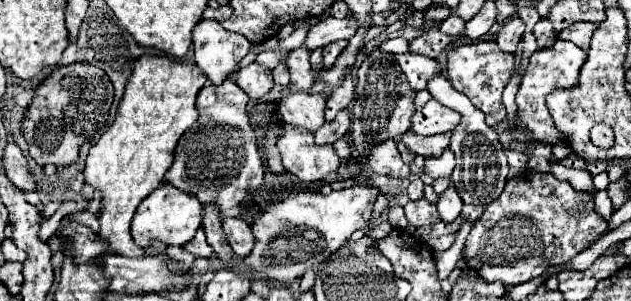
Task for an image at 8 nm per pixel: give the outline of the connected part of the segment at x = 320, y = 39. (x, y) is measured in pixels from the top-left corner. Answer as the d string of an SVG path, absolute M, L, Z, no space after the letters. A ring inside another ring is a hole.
M353 16L337 20L337 18L325 18L319 24L311 26L303 46L309 48L311 52L317 48L323 48L335 40L349 40L357 32L357 20Z

